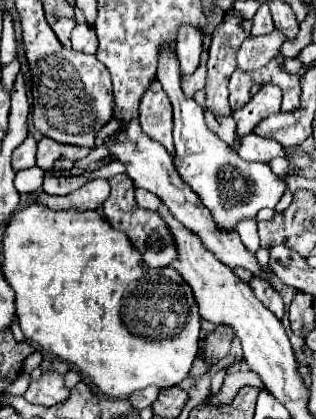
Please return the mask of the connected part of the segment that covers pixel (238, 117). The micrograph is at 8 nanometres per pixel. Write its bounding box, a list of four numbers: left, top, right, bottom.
[230,85,282,151]

